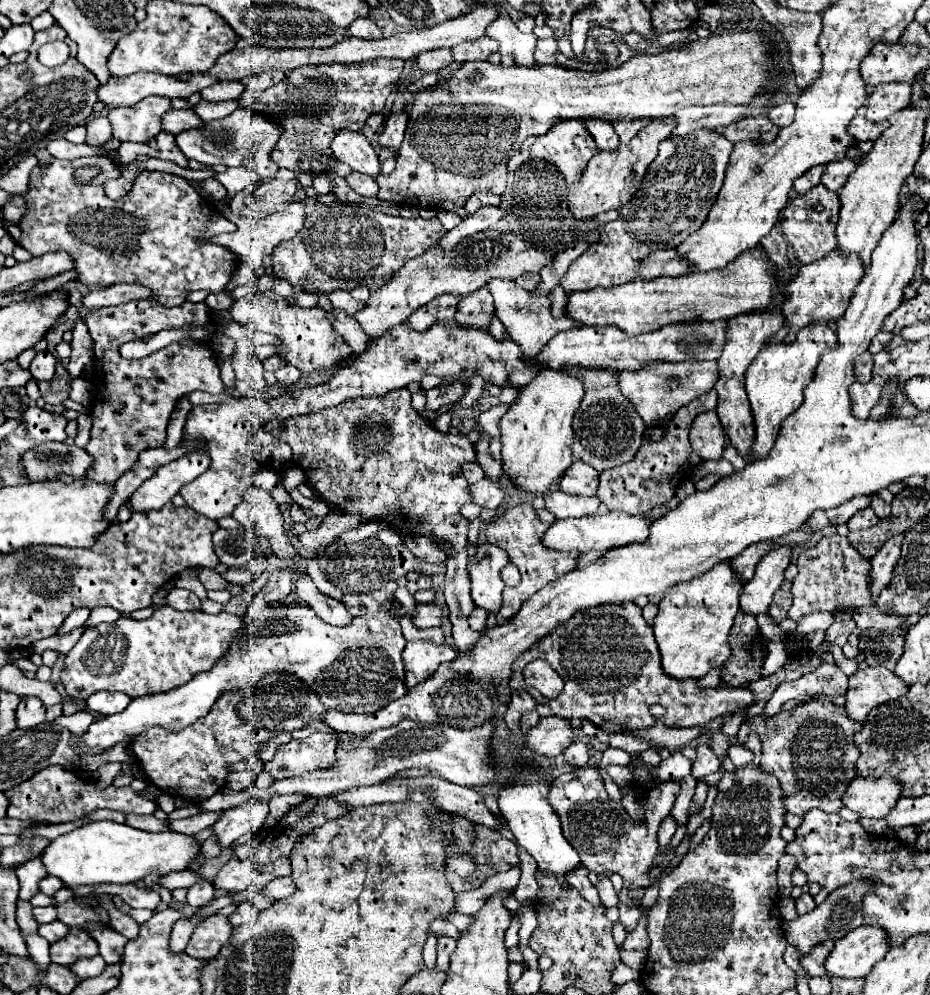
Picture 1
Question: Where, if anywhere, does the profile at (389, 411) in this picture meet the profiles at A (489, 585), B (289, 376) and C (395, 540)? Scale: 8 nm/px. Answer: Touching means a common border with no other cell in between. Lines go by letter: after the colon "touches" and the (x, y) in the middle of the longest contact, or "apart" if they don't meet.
A: touches (470, 586)
B: apart
C: touches (395, 531)

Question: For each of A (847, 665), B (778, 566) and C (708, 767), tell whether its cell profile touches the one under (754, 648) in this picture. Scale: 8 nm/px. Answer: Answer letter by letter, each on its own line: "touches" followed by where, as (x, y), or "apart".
A: apart
B: touches (747, 614)
C: apart

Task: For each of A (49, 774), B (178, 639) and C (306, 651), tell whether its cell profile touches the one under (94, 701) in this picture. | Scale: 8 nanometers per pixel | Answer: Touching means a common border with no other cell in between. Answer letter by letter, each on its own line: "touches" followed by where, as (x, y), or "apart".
A: apart
B: touches (110, 690)
C: touches (117, 712)

